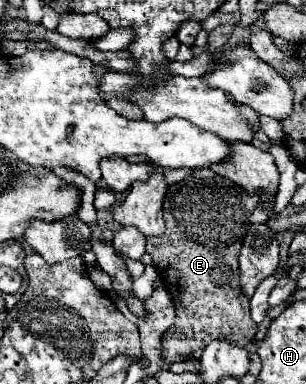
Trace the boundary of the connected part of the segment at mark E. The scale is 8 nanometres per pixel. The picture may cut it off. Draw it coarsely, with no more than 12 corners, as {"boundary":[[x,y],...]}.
{"boundary":[[167,186],[147,254],[175,304],[163,358],[257,334],[237,256],[259,196]]}

